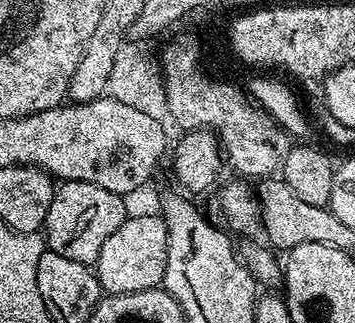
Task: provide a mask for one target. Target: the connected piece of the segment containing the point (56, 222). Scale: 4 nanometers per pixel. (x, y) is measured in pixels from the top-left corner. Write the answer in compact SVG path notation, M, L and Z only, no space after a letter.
M64 181L56 188L53 195L53 203L49 203L49 215L47 216L47 224L45 226L45 245L50 252L57 255L65 255L65 259L73 259L73 263L81 263L88 267L94 266L95 260L101 255L101 247L105 247L105 239L109 239L109 235L113 235L113 231L117 231L117 227L121 227L121 223L127 220L129 210L122 196L113 191L105 191L105 187L97 187L97 183L85 183L84 181Z

